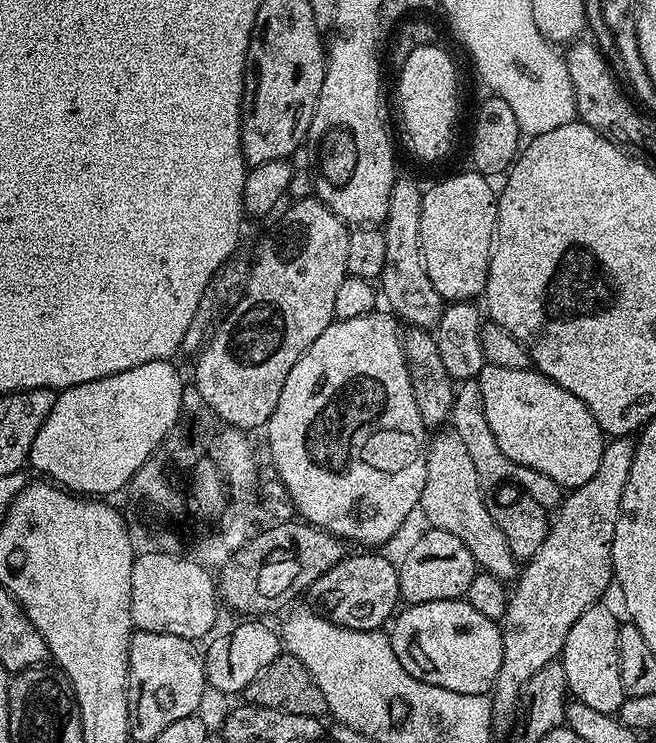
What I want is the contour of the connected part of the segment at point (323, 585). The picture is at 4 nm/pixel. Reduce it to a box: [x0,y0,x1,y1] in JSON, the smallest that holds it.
[306,551,401,632]

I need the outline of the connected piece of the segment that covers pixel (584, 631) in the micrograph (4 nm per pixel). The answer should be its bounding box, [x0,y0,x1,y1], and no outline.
[562,603,626,714]

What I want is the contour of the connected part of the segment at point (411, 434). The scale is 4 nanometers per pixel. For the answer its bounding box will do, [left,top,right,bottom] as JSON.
[266,310,426,546]

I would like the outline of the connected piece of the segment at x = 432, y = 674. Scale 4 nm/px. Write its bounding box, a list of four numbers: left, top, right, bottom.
[390,598,504,694]

